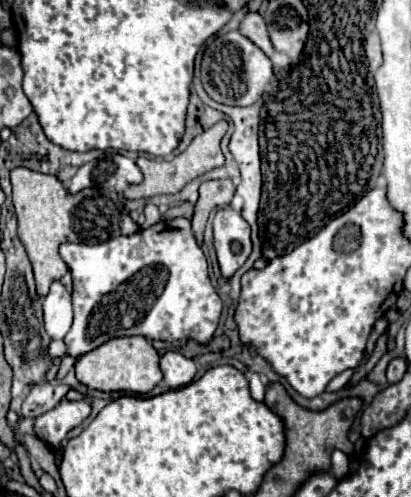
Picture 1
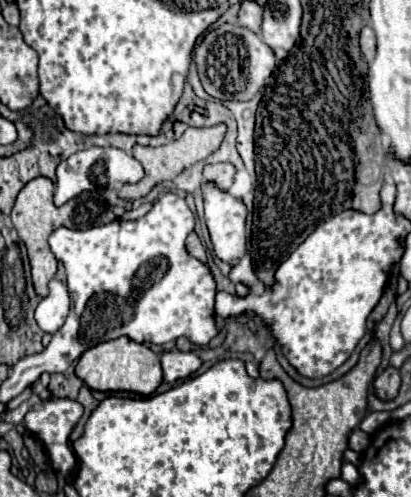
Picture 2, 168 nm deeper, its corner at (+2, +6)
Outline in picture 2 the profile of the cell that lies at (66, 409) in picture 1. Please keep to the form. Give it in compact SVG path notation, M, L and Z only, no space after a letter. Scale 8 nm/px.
M54 398L54 400L42 402L38 408L32 408L24 416L24 426L28 428L28 432L32 432L42 442L42 446L46 448L48 458L52 462L52 468L62 476L68 476L76 466L76 456L74 456L72 448L68 446L68 436L70 436L72 428L76 426L76 422L80 420L82 412L84 412L84 408L82 408L82 404L78 400Z

